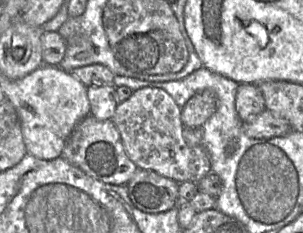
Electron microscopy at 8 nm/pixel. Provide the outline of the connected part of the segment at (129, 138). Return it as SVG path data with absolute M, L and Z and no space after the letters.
M144 87L119 103L112 118L129 159L141 169L152 170L177 183L197 183L212 172L210 158L202 145L190 147L183 138L181 108L163 89Z

